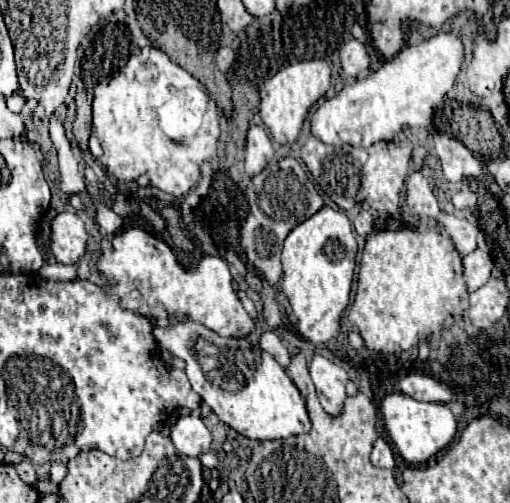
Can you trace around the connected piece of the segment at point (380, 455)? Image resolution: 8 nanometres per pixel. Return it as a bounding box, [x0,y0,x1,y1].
[370,437,394,467]

